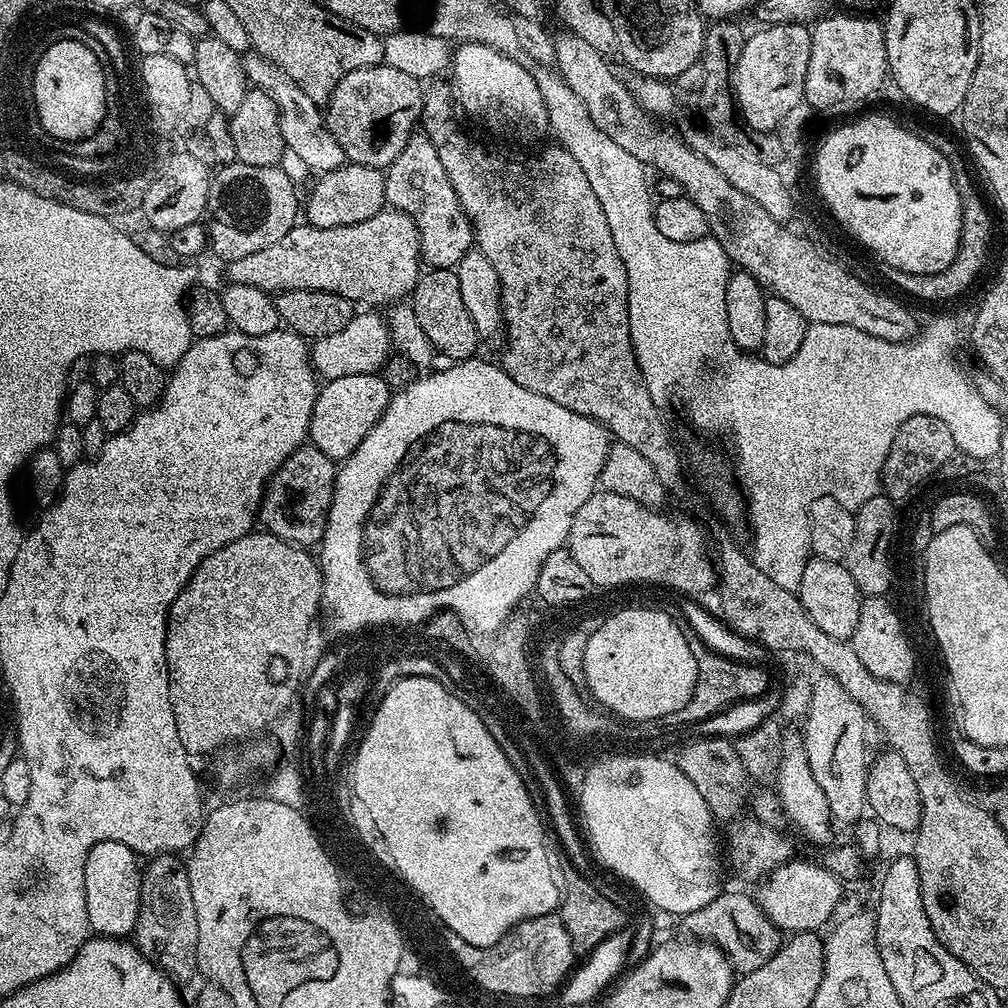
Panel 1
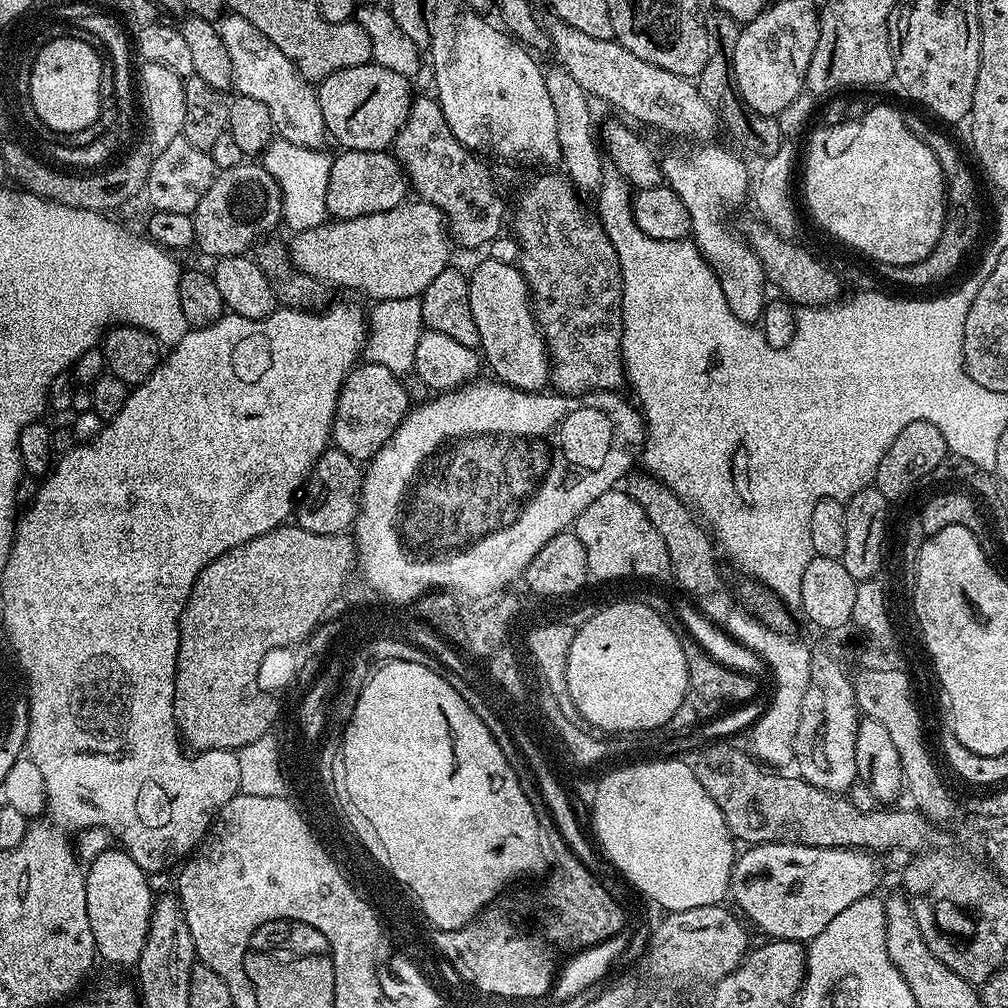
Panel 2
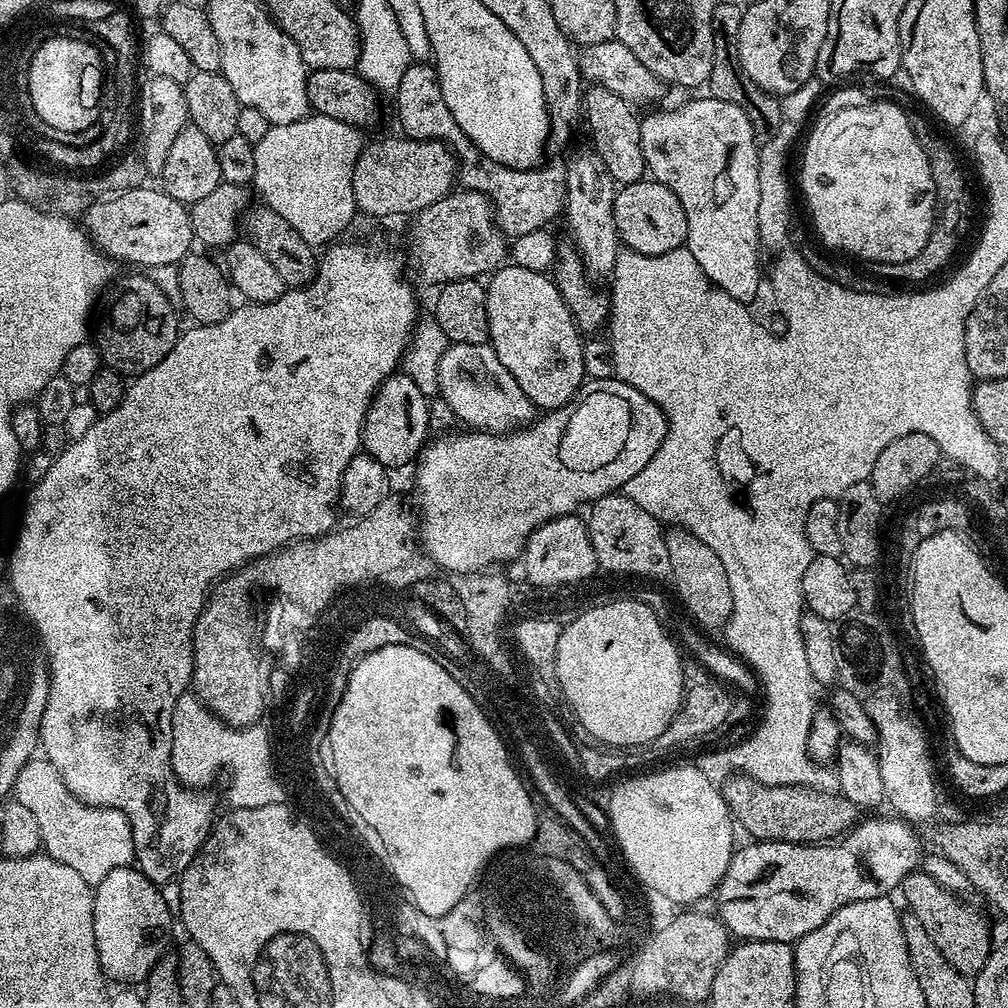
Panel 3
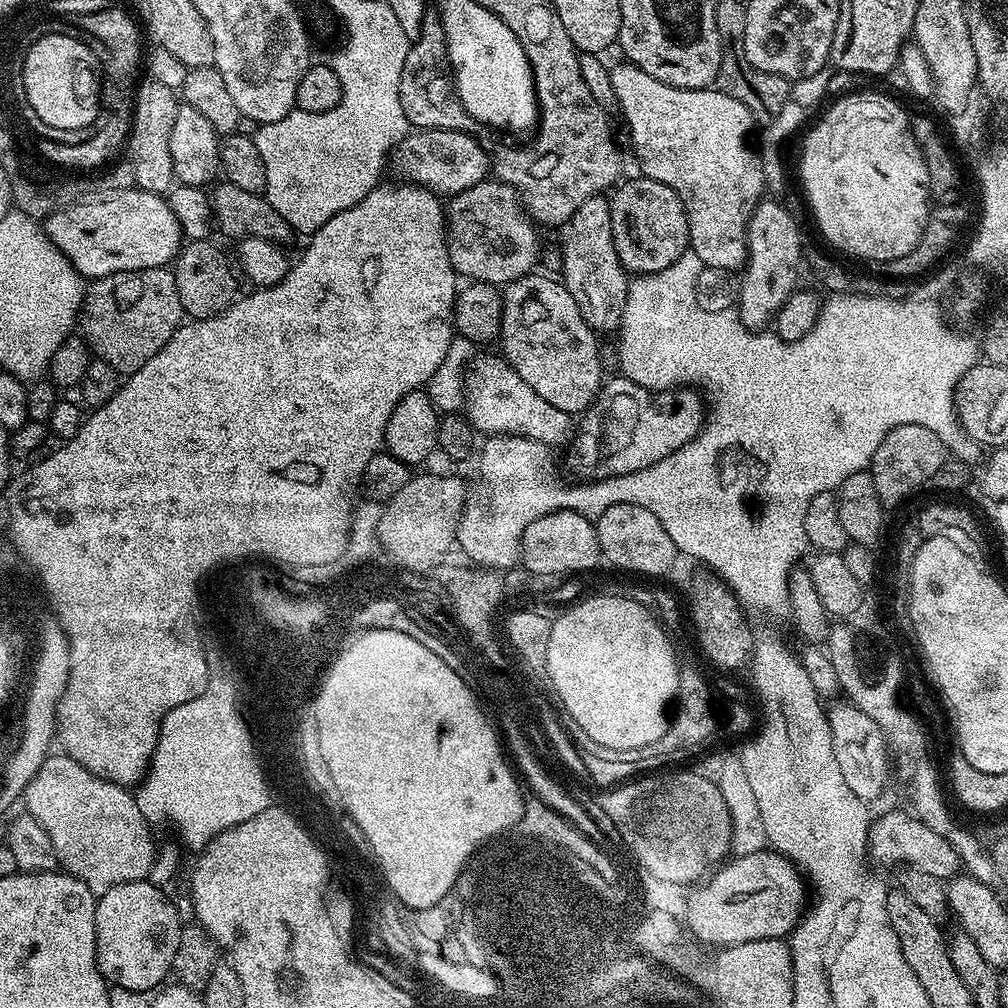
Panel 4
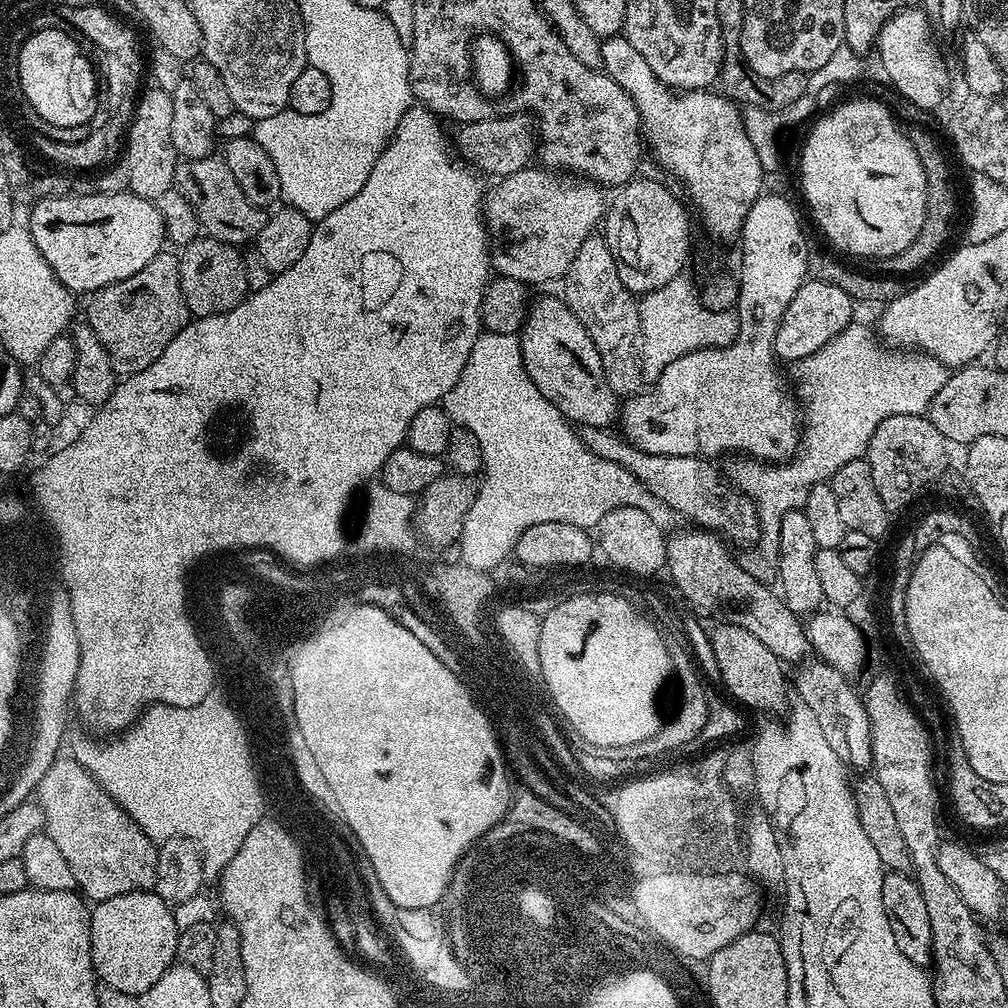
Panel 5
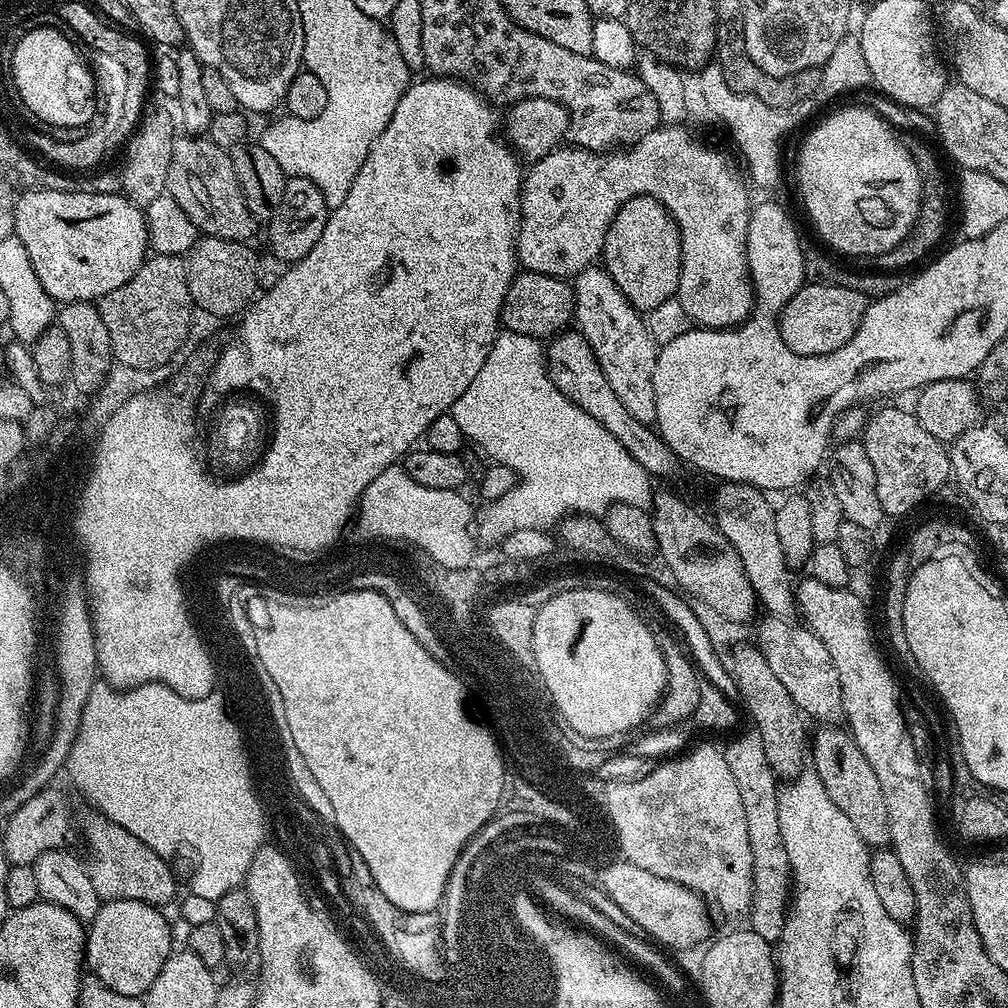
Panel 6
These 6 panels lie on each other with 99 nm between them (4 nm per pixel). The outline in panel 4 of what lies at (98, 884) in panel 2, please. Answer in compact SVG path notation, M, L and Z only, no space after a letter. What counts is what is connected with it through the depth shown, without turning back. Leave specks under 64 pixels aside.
M139 880L114 886L98 896L96 961L109 985L148 994L169 979L182 921L179 910L164 897L164 891L148 880Z

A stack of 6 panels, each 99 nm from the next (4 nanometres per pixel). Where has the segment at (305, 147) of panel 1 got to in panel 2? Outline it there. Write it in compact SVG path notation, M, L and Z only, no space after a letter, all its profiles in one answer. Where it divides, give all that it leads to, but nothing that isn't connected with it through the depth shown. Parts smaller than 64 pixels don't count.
M225 14L218 21L220 37L230 54L230 66L234 66L232 83L235 91L246 98L258 98L258 102L266 105L270 110L273 129L279 139L289 140L292 144L319 149L323 140L326 140L322 106L317 89L303 74L246 18L235 14Z

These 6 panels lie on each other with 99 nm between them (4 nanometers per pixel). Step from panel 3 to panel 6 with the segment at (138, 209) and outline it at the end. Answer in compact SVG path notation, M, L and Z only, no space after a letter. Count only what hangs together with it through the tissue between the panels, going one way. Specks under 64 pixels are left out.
M38 189L21 191L16 197L17 240L22 242L28 255L28 266L34 268L42 290L50 298L64 304L75 300L99 301L100 297L118 290L144 265L149 255L148 223L144 221L143 211L130 205L123 198L113 199L110 193L74 193L58 190Z

